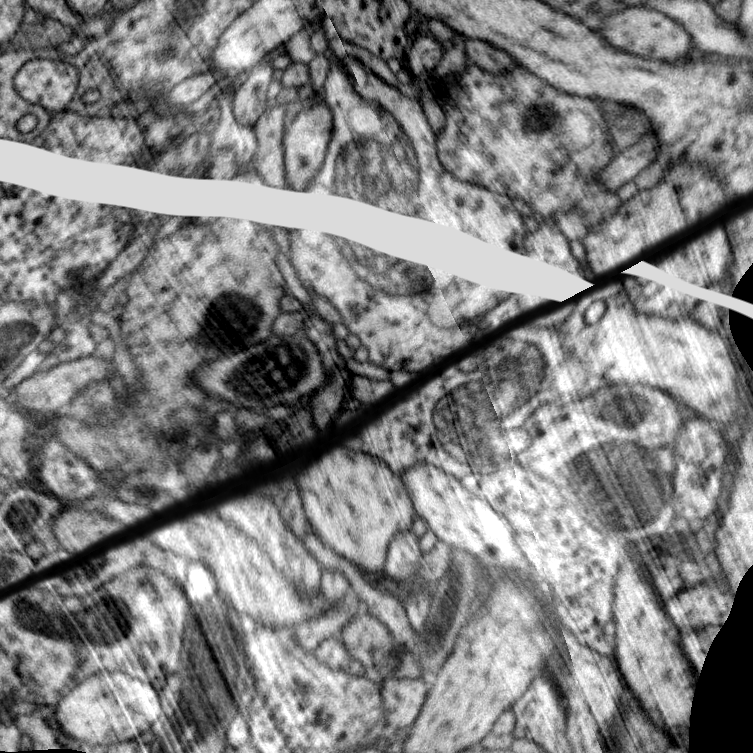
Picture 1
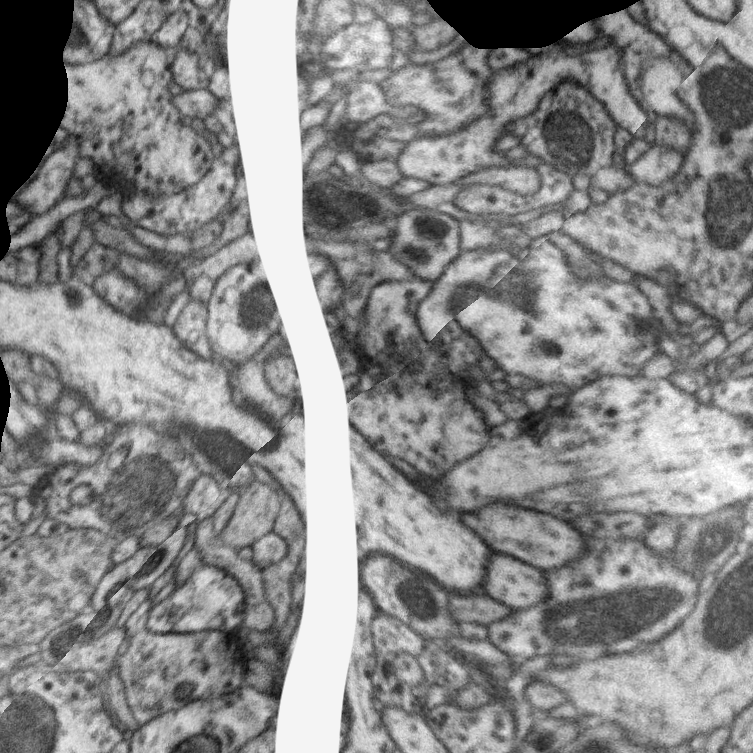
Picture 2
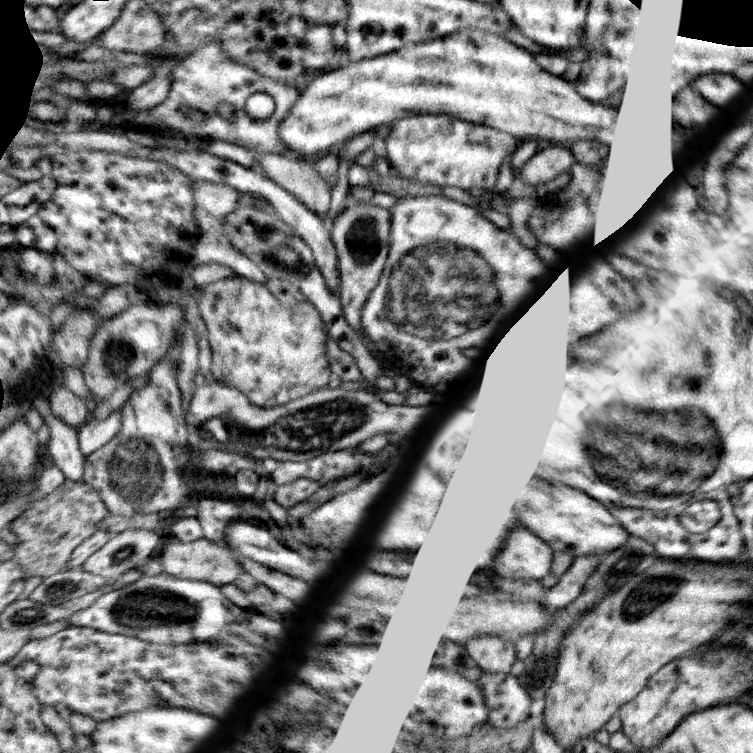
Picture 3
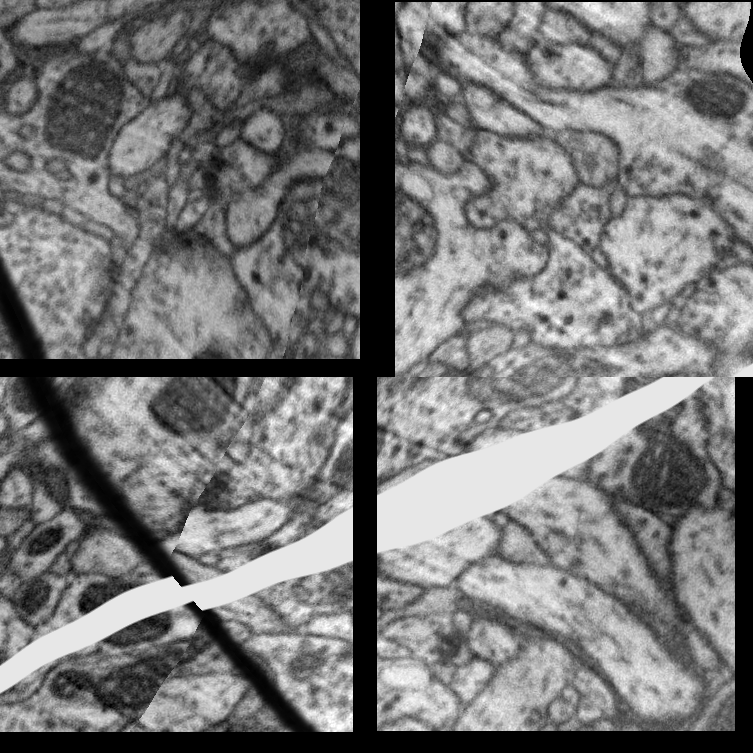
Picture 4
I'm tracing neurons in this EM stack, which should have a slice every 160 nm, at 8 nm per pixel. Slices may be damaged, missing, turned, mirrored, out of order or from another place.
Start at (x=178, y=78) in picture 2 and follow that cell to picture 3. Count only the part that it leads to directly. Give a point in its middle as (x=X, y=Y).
(x=139, y=32)

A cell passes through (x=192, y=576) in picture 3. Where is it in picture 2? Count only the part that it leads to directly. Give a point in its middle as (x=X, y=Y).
(x=255, y=515)

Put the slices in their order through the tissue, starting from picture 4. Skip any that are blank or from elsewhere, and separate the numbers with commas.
4, 1, 3, 2

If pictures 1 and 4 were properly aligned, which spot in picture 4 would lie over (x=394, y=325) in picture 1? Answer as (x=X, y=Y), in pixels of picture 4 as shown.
(x=410, y=311)

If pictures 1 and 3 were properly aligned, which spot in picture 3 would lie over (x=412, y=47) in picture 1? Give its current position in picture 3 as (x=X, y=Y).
(x=513, y=172)

